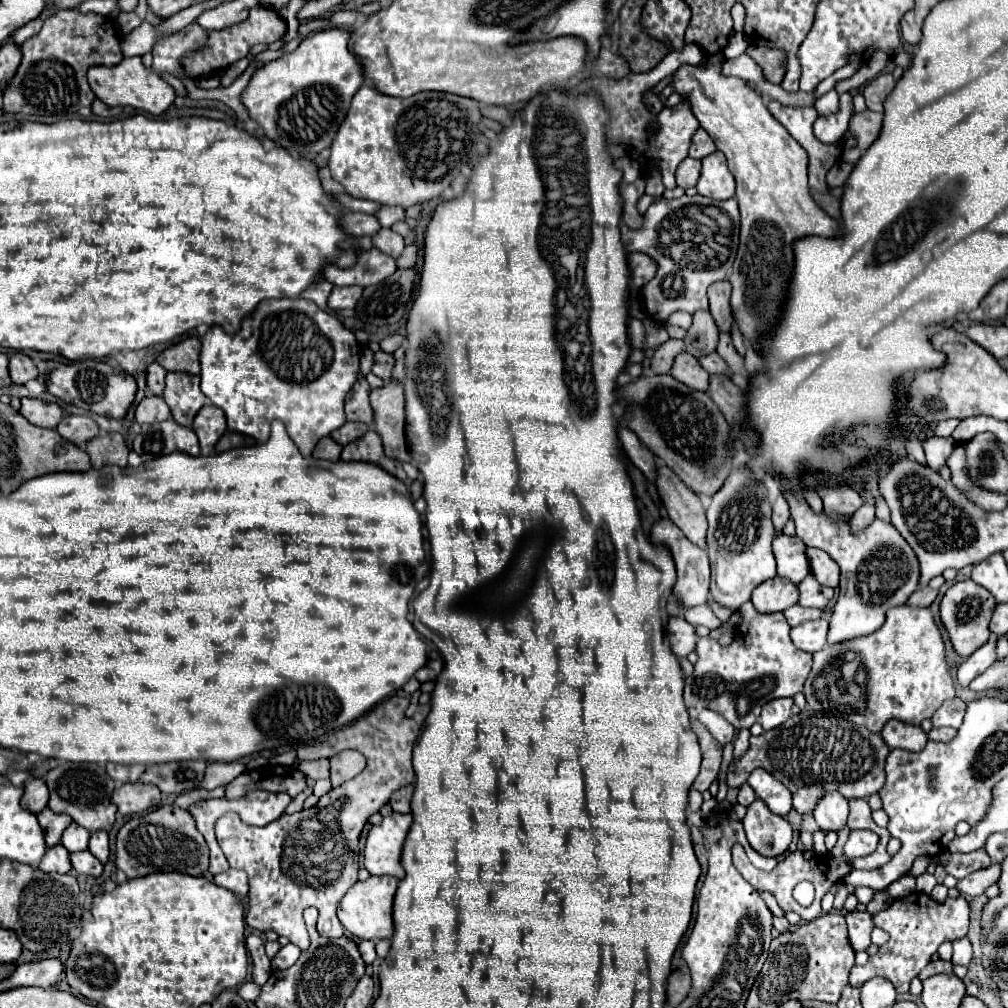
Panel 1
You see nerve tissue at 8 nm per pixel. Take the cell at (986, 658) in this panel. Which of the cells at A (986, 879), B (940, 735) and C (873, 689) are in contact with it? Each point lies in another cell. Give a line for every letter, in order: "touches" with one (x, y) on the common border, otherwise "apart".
A: apart
B: apart
C: touches (955, 682)

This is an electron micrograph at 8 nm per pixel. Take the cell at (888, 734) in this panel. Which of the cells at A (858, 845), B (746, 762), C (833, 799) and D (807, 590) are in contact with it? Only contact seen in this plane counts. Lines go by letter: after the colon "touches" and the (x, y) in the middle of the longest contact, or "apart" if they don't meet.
A: apart
B: touches (884, 741)
C: apart
D: apart

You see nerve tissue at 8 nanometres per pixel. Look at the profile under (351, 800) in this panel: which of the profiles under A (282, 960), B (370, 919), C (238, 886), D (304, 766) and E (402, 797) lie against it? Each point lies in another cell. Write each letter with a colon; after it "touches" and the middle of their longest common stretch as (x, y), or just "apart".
A: touches (296, 945)
B: touches (338, 906)
C: touches (247, 878)
D: touches (313, 759)
E: touches (398, 789)

